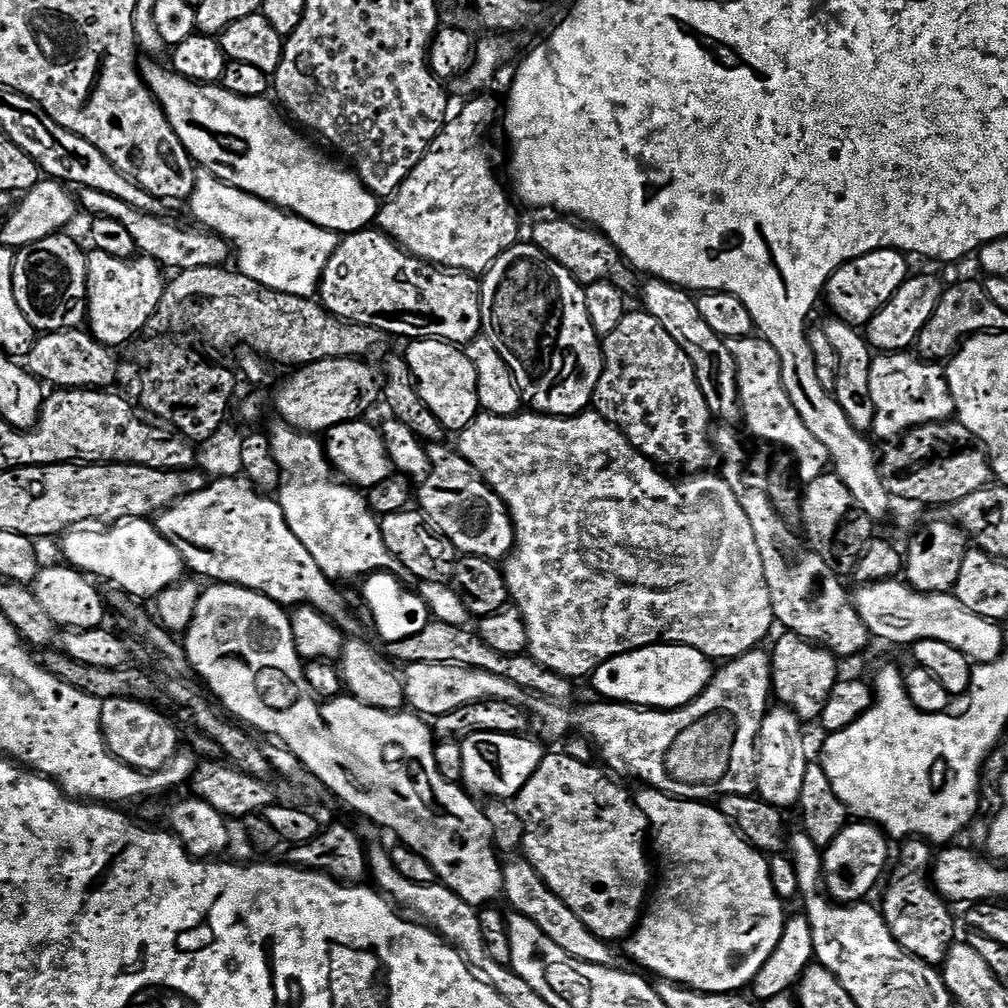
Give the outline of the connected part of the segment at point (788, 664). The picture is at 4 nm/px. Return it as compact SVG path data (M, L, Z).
M784 632L770 648L772 657L772 690L783 707L789 708L802 722L819 721L822 710L830 698L830 690L834 690L836 681L841 679L842 672L838 665L838 657L827 648L811 644L806 638L795 636L792 632Z

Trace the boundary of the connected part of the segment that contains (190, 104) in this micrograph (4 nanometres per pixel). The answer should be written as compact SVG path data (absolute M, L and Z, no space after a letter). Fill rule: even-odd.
M156 58L141 59L138 64L140 76L153 98L162 106L174 134L178 134L178 142L186 146L188 155L203 171L214 174L222 182L246 194L254 194L270 202L275 208L283 208L331 232L363 232L377 223L381 206L377 196L357 178L351 167L343 163L335 164L330 157L323 156L307 140L309 137L303 131L297 130L285 119L281 109L271 99L263 96L242 98L242 94L230 94L230 90L216 82L187 80L179 71L171 67L163 68L160 62Z

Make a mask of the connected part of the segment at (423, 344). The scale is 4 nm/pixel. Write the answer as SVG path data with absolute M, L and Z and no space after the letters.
M413 340L407 347L406 359L410 374L414 374L414 382L422 402L449 433L459 434L481 415L478 374L474 370L474 362L470 362L463 347L447 344L445 340Z

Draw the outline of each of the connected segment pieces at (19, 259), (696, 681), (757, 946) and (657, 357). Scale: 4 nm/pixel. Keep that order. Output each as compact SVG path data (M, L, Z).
M68 234L42 238L42 242L19 249L14 258L14 298L18 298L18 307L37 333L81 327L88 318L88 252L80 249L79 242L71 240Z
M659 643L626 654L618 654L614 658L602 662L592 673L590 683L592 683L593 690L600 695L597 697L603 698L605 701L632 704L635 708L671 710L686 706L694 698L701 696L711 684L713 675L713 661L709 660L706 654L702 654L702 650L694 650L694 646Z
M647 786L641 787L639 790L641 792L639 793L637 791L634 799L637 806L642 810L642 814L648 820L651 839L656 839L656 848L660 851L661 858L669 860L672 864L665 866L664 881L661 882L660 889L657 892L655 889L654 895L647 901L639 924L632 931L632 935L627 937L626 945L628 944L629 958L634 963L641 964L641 966L636 966L643 969L645 973L653 972L656 978L660 980L669 980L675 984L685 984L687 988L693 988L699 992L726 992L736 994L741 990L747 989L758 974L758 970L762 970L762 966L766 966L766 958L770 958L770 954L774 954L774 950L784 933L784 925L786 923L786 915L784 916L786 904L772 890L770 874L768 873L768 860L766 859L765 853L759 852L757 848L750 844L748 839L740 833L739 828L723 816L719 807L699 800L678 800L674 796L668 796L664 792L659 792Z
M645 310L625 311L618 327L603 337L602 347L604 369L592 395L594 411L609 420L653 464L681 468L684 474L707 473L712 460L714 464L710 439L714 414L702 398L702 387L686 351Z

